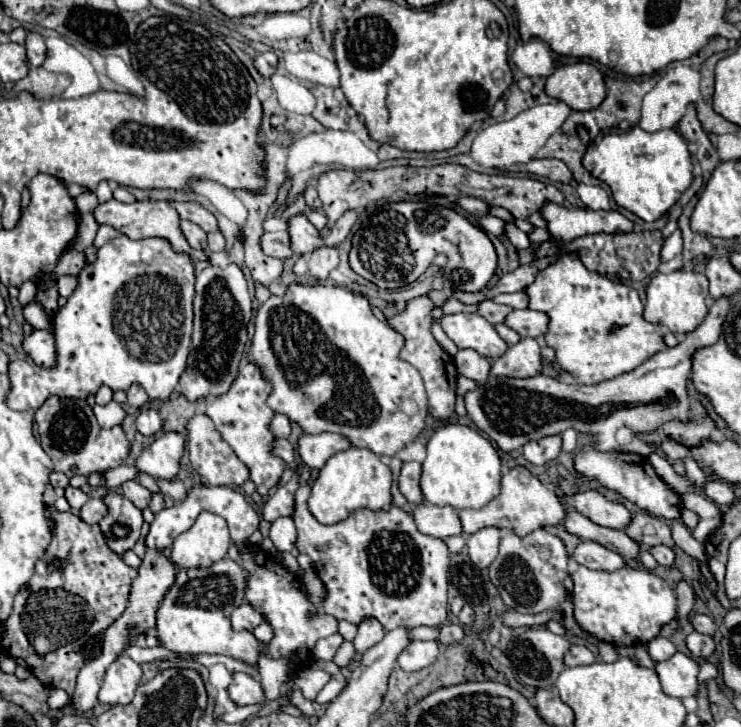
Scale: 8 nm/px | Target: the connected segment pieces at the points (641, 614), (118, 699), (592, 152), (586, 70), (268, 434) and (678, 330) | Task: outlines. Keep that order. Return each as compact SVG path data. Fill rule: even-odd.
M579 566L573 574L573 604L575 604L575 620L587 634L595 636L601 642L617 644L617 646L633 646L633 644L647 644L651 642L663 628L675 618L677 600L673 590L655 574L645 568L621 568L617 572L597 572L585 566Z
M119 656L103 678L103 686L99 690L101 704L129 704L133 694L141 682L141 666L133 662L129 656Z
M631 126L627 132L599 132L583 156L583 166L611 188L613 200L621 208L631 210L645 222L659 220L693 182L691 152L677 130L649 134Z
M589 62L559 66L545 84L545 92L573 110L593 110L605 100L601 72Z
M245 360L239 368L239 376L233 382L231 390L219 398L207 400L205 414L213 420L215 428L221 432L223 440L233 448L237 458L247 466L249 480L255 484L261 496L267 496L273 486L277 486L287 464L277 456L271 456L271 440L275 440L269 424L275 412L267 406L267 396L271 392L269 380L263 376L259 366L251 360Z
M675 270L669 274L653 274L651 282L645 288L647 302L645 302L645 320L667 326L673 334L687 334L695 330L703 318L707 316L707 294L709 294L709 280L705 274Z

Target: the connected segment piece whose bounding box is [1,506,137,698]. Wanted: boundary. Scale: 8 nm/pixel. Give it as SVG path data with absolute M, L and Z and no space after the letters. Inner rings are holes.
M51 506L51 518L55 522L53 526L53 540L45 552L45 558L39 560L35 566L33 578L19 590L13 614L3 624L3 652L11 658L23 658L29 666L29 670L47 686L61 688L73 696L75 680L79 670L85 664L83 658L83 646L91 636L103 634L105 628L109 628L127 608L127 598L131 590L131 580L137 576L137 570L127 566L123 558L105 542L103 532L97 524L87 524L79 516L71 512L59 512Z

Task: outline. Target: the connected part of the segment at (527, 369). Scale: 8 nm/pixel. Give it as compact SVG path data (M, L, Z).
M521 338L515 346L497 358L491 364L493 376L511 376L511 378L531 378L543 370L541 350L535 338Z

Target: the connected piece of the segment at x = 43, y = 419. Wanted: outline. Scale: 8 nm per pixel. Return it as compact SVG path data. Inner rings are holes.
M53 396L35 412L35 416L39 416L37 424L43 450L51 456L55 472L63 472L69 478L75 474L89 476L91 472L117 468L129 456L131 444L123 428L115 426L111 430L103 430L85 400L61 400Z

